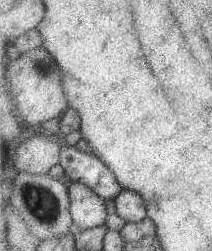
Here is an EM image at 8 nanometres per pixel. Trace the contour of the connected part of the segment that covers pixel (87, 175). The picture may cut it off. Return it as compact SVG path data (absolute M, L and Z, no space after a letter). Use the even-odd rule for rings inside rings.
M65 144L61 150L60 165L69 183L83 182L105 200L116 199L124 190L107 164L90 149L83 152Z

